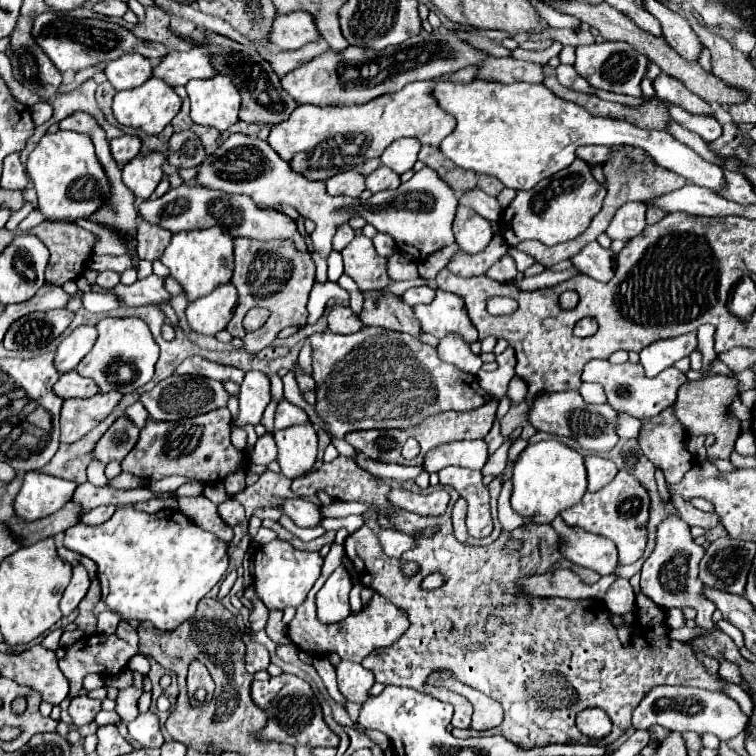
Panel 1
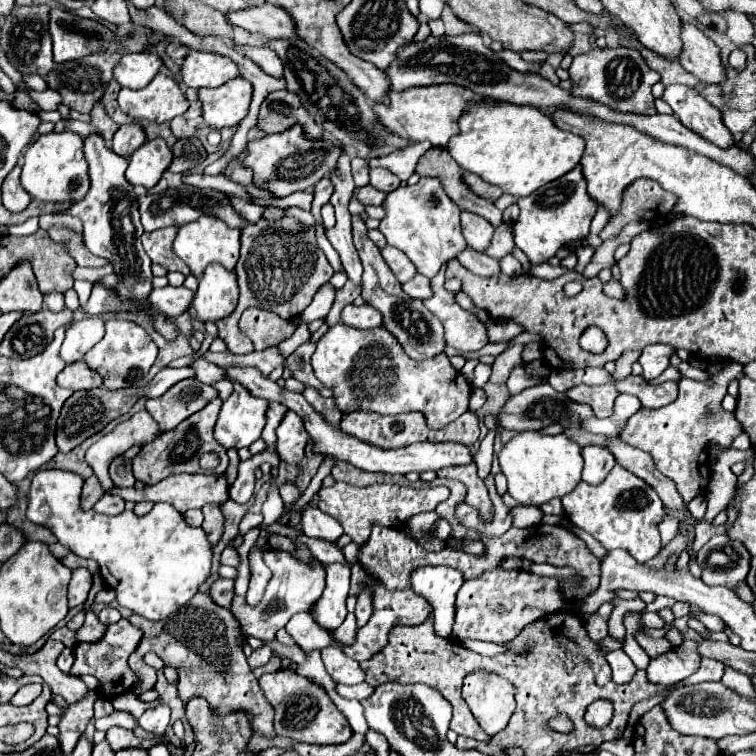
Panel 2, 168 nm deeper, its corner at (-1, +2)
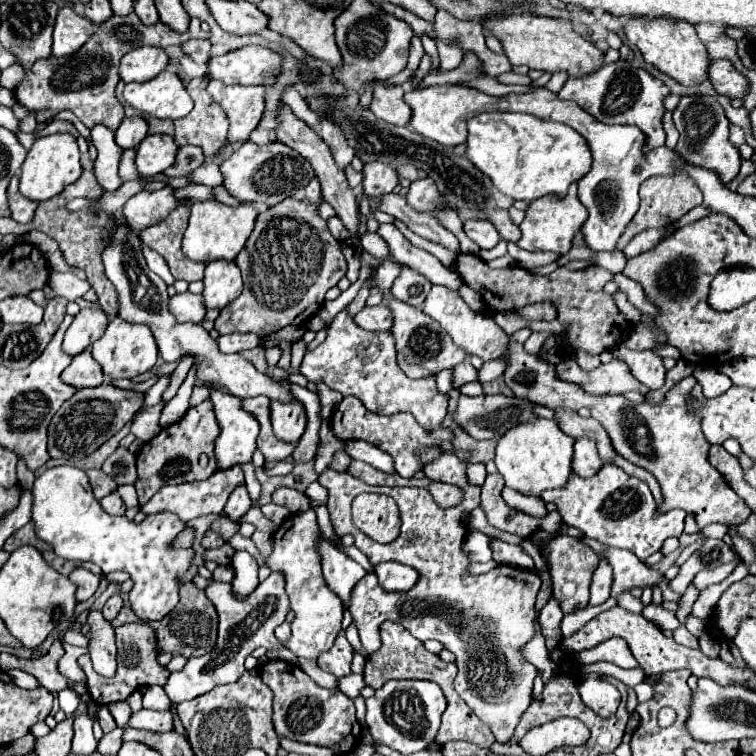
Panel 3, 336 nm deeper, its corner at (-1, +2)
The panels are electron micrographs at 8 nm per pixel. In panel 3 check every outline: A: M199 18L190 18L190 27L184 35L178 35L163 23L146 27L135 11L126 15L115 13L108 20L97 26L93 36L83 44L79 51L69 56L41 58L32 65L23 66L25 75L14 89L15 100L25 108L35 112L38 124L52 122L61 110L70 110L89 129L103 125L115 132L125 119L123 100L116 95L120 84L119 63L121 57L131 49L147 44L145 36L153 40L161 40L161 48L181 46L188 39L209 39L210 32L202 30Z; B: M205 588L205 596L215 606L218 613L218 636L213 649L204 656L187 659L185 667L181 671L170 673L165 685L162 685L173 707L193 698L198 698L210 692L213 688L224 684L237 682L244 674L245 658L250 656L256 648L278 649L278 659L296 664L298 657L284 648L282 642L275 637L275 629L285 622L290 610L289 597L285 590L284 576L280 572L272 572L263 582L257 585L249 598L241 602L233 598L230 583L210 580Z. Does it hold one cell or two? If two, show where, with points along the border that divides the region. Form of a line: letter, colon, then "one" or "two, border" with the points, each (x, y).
A: one
B: one

